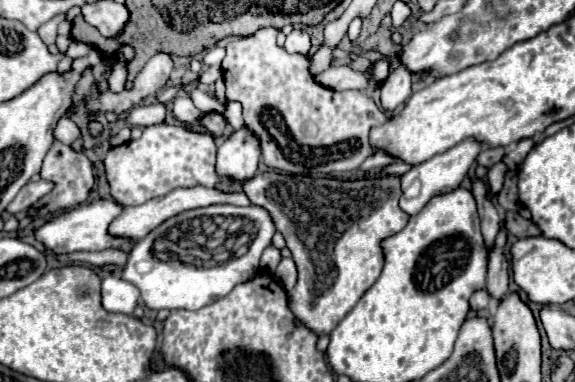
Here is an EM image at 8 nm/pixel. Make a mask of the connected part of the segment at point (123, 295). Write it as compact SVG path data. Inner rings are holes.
M108 276L102 280L102 304L108 312L132 314L138 300L140 292L136 292L134 284L128 284L118 276Z

